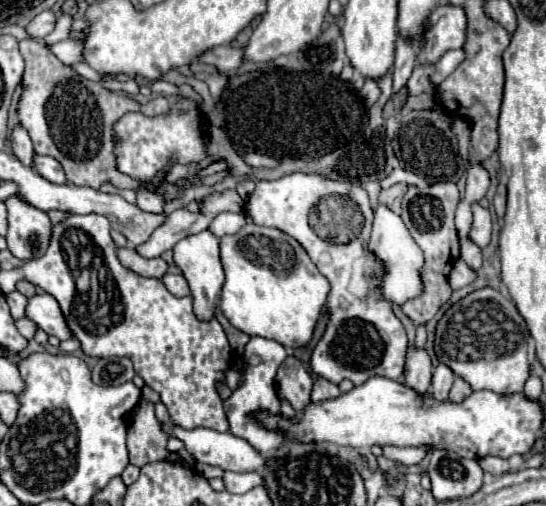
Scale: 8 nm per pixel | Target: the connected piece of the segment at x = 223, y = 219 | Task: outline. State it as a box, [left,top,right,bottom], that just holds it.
[208,213,246,237]

